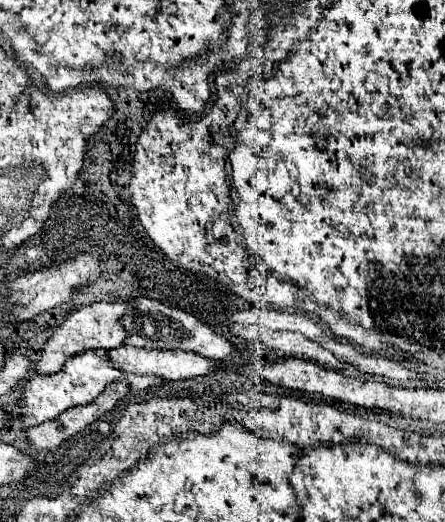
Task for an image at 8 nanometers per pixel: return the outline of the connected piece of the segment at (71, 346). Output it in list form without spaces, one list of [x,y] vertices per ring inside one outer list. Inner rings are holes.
[[[93,302],[89,306],[83,306],[75,312],[71,312],[67,316],[67,320],[61,326],[57,326],[53,336],[43,344],[41,360],[35,364],[37,374],[49,376],[49,374],[59,372],[67,358],[71,358],[71,356],[75,356],[77,352],[83,352],[83,350],[97,350],[97,348],[111,350],[111,348],[121,346],[127,332],[119,324],[119,318],[129,310],[131,308],[129,308],[127,302]]]

